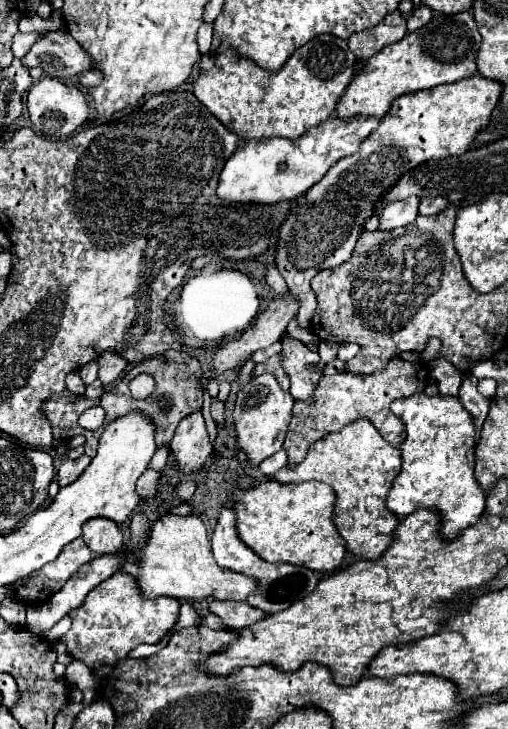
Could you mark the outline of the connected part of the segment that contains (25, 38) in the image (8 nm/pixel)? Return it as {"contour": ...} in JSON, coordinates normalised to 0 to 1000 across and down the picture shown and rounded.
{"contour":[[[31,45],[28,51],[24,51],[24,75],[28,78],[35,78],[35,81],[43,81],[47,75],[51,75],[51,70],[55,70],[55,64],[63,64],[63,59],[71,56],[79,51],[79,45]]]}

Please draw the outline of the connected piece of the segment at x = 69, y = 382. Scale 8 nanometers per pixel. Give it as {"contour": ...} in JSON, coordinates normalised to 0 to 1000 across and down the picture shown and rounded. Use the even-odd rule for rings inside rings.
{"contour":[[[146,509],[146,512],[138,512],[134,517],[130,517],[130,534],[138,536],[138,539],[146,539],[146,542],[161,542],[165,539],[165,525],[161,525],[161,520],[157,520],[157,514]]]}

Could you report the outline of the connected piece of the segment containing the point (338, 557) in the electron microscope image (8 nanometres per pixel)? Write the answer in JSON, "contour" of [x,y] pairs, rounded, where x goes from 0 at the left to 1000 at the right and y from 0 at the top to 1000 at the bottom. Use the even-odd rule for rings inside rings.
{"contour":[[[516,660],[480,674],[476,684],[465,687],[465,728],[476,745],[520,770],[598,775],[630,786],[650,786],[673,775],[681,761],[677,739],[661,731],[654,717],[657,690],[661,679],[654,679],[654,671],[626,660],[563,665]]]}

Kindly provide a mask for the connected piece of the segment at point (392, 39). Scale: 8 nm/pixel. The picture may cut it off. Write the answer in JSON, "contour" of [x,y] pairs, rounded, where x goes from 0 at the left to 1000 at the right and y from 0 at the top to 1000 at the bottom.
{"contour":[[[772,15],[740,37],[689,48],[685,64],[709,84],[720,84],[732,75],[740,75],[752,64],[787,56],[795,48],[799,48],[799,23],[787,15]]]}

